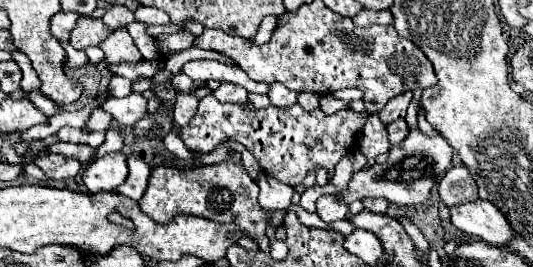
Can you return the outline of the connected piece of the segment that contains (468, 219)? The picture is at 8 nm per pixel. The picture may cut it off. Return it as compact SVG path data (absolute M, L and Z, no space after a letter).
M483 199L451 207L451 221L467 235L479 237L497 247L503 247L517 237L509 219L505 219L493 203Z

